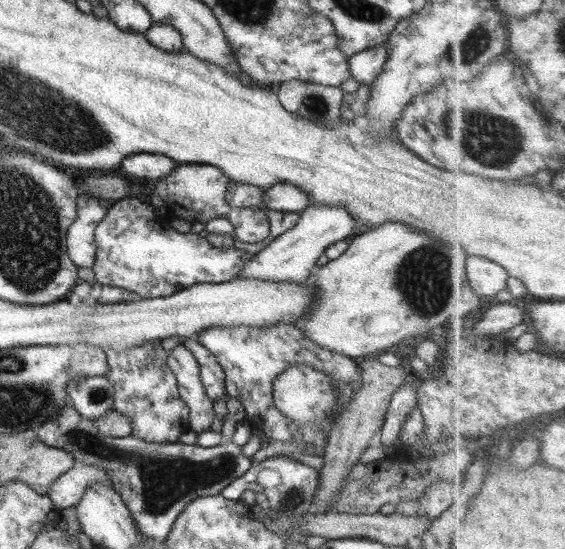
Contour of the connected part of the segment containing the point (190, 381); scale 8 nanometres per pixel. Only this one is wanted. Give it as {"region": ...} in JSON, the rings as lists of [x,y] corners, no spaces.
{"region":[[[182,342],[168,352],[165,362],[168,373],[173,374],[183,405],[189,407],[189,428],[200,433],[210,430],[216,417],[213,401],[206,393],[200,377],[200,364]]]}

